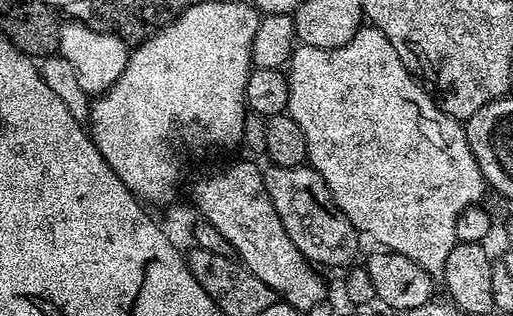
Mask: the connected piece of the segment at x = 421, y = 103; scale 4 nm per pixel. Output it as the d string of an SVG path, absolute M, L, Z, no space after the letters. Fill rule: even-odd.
M373 26L359 28L357 34L344 46L317 48L304 44L295 47L288 65L286 81L288 82L288 115L296 122L296 126L300 126L304 134L306 160L309 167L314 168L320 174L320 178L324 178L332 198L336 198L336 206L344 210L348 222L352 222L354 229L363 237L371 236L378 243L375 245L396 254L404 254L404 258L412 258L416 266L424 266L424 270L428 270L430 276L441 277L444 262L448 262L448 254L452 254L454 245L458 243L456 218L460 218L465 208L481 205L482 195L488 192L484 174L468 146L465 127L438 107L438 101L427 91L421 79L409 72L404 62L400 62L400 54L396 54L392 42L388 42L388 38L384 38L382 31Z

